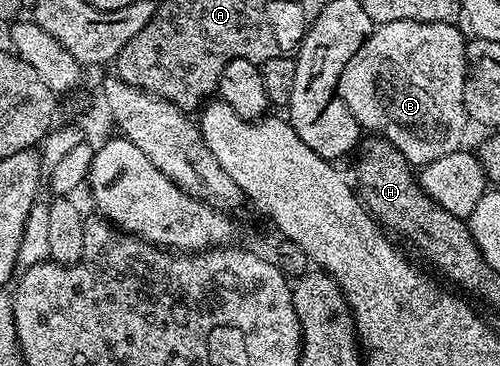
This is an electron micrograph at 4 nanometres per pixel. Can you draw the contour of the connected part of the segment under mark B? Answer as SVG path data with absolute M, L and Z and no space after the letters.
M446 21L377 24L340 76L339 100L344 100L343 108L352 112L361 130L386 138L416 167L462 145L468 46L456 27Z

